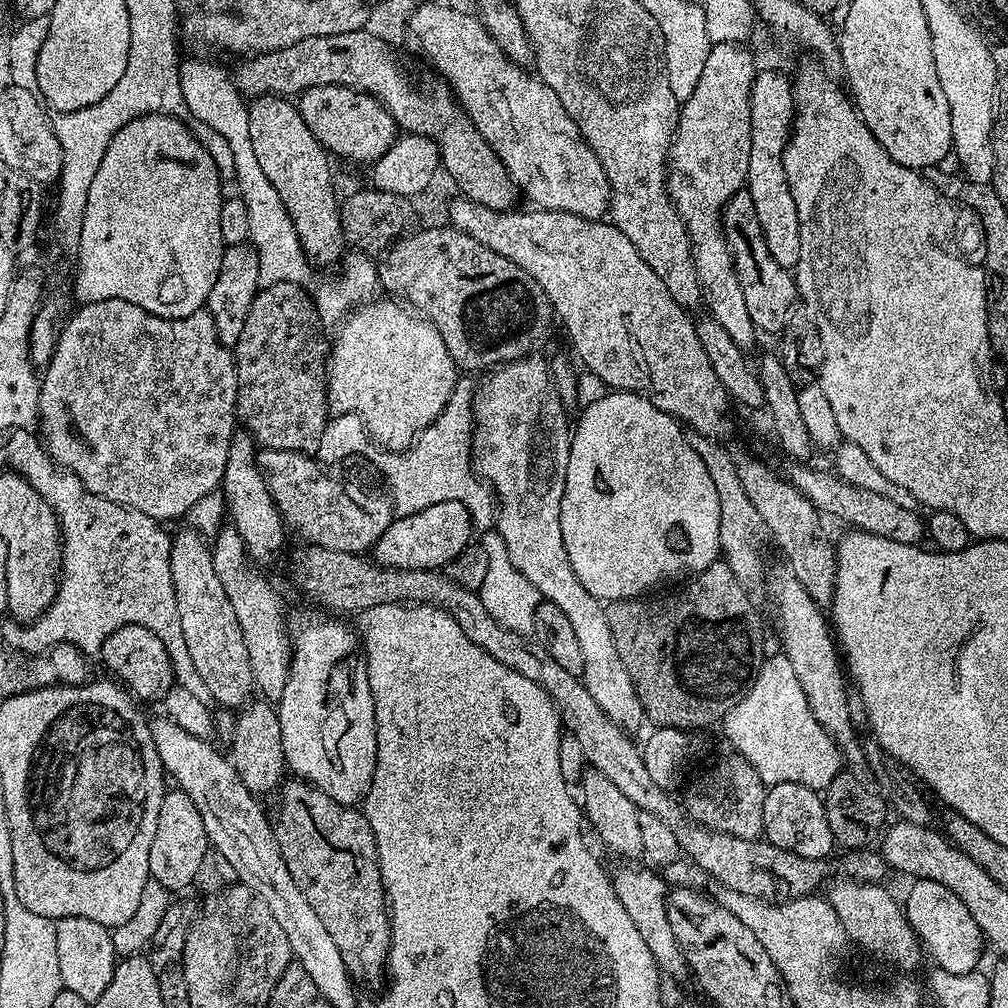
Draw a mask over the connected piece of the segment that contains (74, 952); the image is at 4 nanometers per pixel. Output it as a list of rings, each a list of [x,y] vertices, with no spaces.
[[[64,918],[57,921],[58,970],[61,985],[81,995],[91,1004],[102,996],[102,993],[113,980],[118,955],[113,948],[111,931],[98,922],[88,918]]]

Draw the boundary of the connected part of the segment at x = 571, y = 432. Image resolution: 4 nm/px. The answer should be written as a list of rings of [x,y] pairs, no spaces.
[[[595,386],[589,392],[584,392],[572,406],[575,410],[564,421],[564,459],[561,473],[561,490],[559,499],[559,531],[562,534],[562,546],[566,546],[566,558],[570,558],[570,566],[578,582],[586,588],[591,596],[601,602],[614,600],[630,600],[639,597],[647,588],[655,586],[659,580],[668,580],[671,576],[684,576],[700,572],[703,568],[709,568],[717,563],[721,555],[720,528],[712,528],[712,507],[714,501],[708,492],[707,484],[702,476],[702,470],[698,468],[698,462],[694,462],[692,455],[678,442],[673,425],[666,418],[662,418],[660,411],[635,392],[615,390],[605,386]]]

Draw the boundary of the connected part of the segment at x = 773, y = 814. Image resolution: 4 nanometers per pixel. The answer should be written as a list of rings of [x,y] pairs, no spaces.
[[[773,784],[764,798],[764,831],[767,843],[807,860],[823,860],[834,852],[830,828],[826,826],[824,802],[819,791],[796,784]]]

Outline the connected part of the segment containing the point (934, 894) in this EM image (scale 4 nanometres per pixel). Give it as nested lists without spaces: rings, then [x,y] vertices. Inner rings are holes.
[[[916,880],[913,885],[908,897],[902,900],[902,907],[904,917],[926,956],[937,964],[935,967],[941,972],[962,975],[977,971],[982,945],[980,927],[974,918],[970,918],[970,910],[962,906],[962,898],[958,898],[958,894],[950,894],[950,890],[946,890],[946,886],[938,886],[938,882]]]

